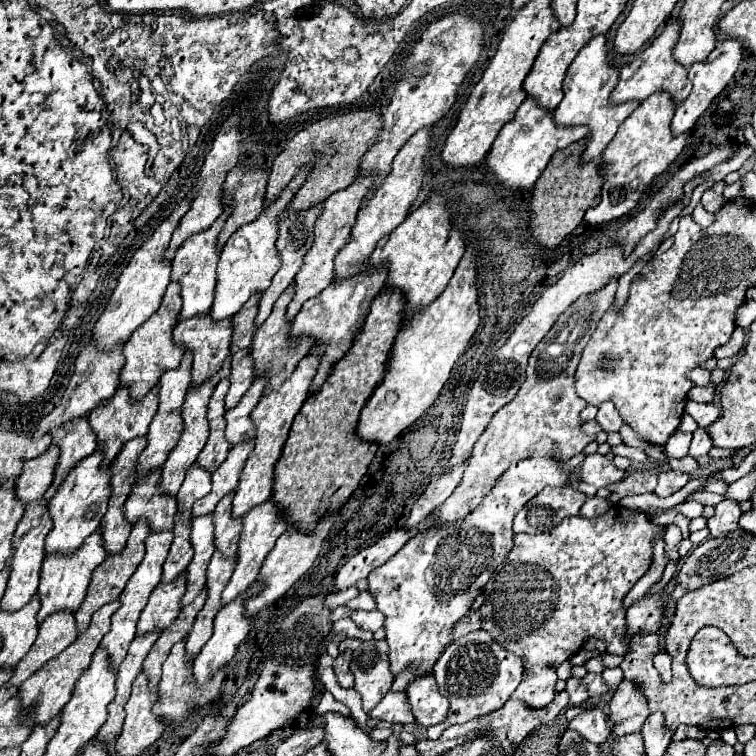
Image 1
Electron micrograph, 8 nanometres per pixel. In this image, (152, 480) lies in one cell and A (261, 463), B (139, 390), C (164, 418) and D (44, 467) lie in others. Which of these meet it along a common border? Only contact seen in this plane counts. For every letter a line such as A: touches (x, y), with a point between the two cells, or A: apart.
A: apart
B: apart
C: touches (148, 472)
D: apart

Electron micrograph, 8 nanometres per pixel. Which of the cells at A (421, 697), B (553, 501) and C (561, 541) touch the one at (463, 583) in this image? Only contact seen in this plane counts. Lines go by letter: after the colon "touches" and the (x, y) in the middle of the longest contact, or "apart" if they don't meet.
A: touches (422, 676)
B: touches (532, 498)
C: touches (499, 564)

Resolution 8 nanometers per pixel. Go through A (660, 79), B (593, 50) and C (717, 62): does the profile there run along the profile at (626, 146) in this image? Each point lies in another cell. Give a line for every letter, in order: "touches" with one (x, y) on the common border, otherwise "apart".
A: touches (661, 91)
B: touches (618, 128)
C: touches (670, 124)

